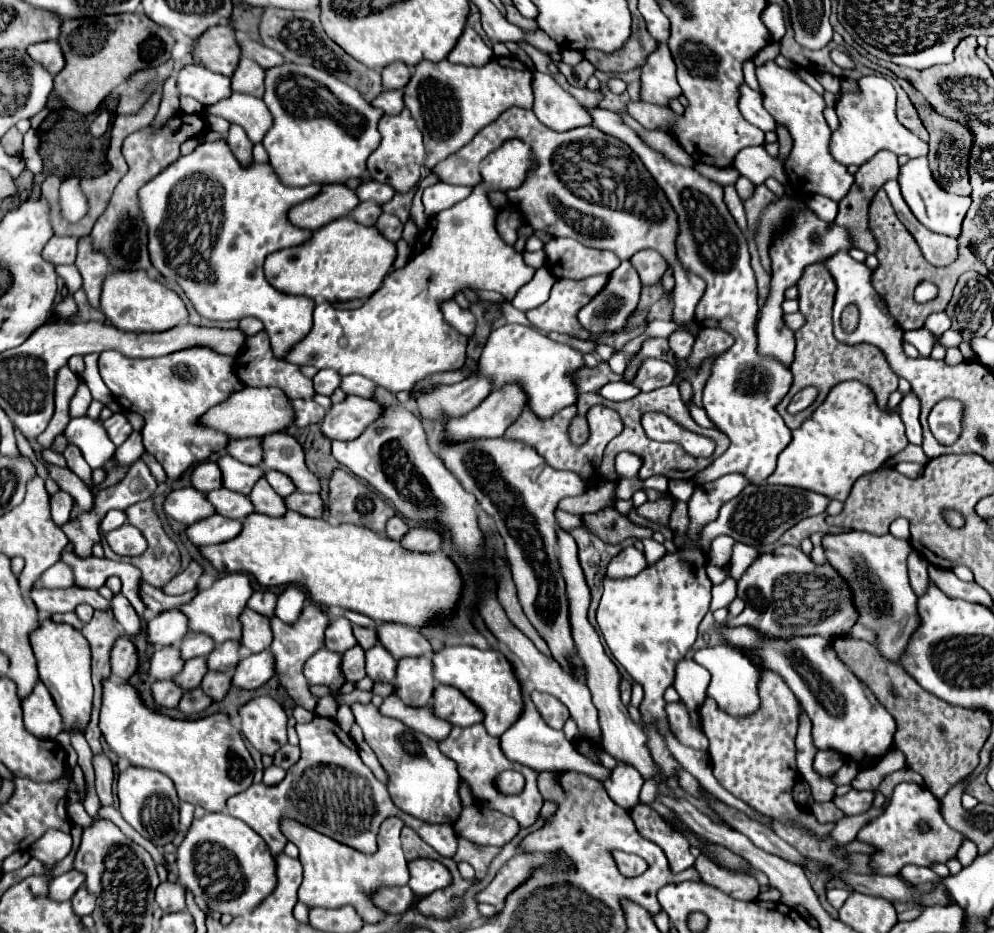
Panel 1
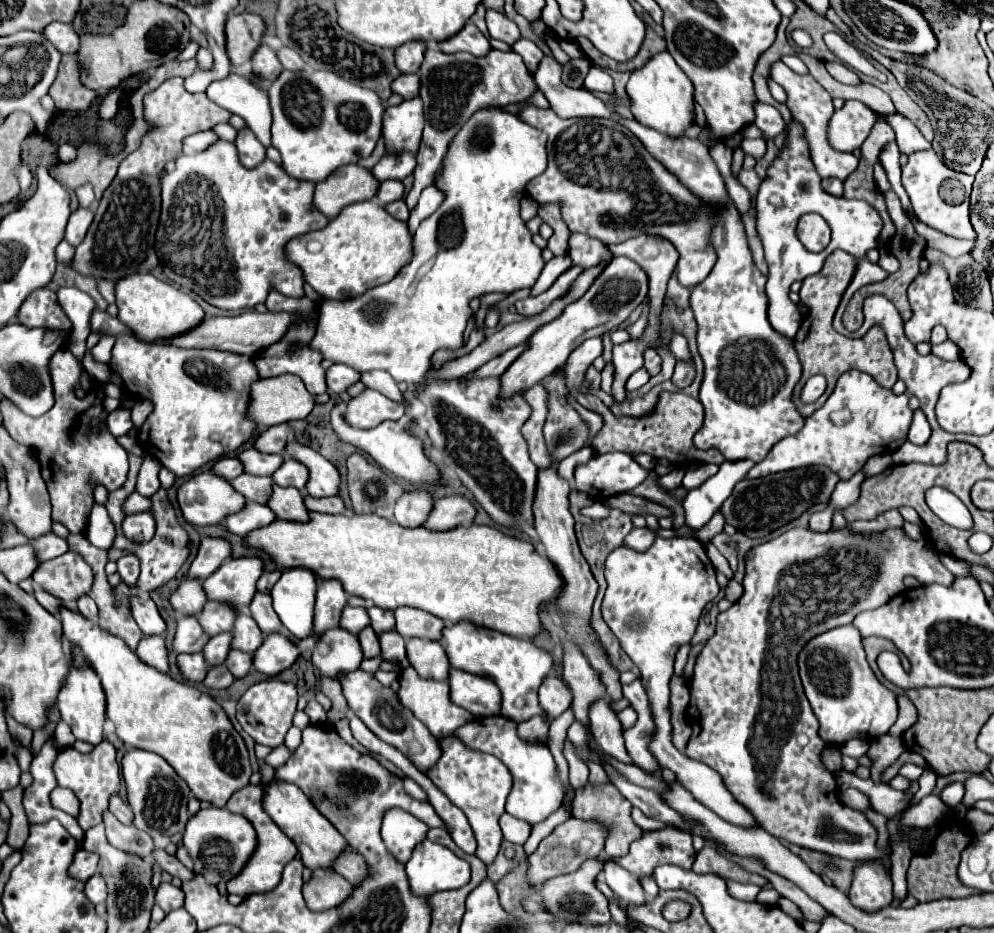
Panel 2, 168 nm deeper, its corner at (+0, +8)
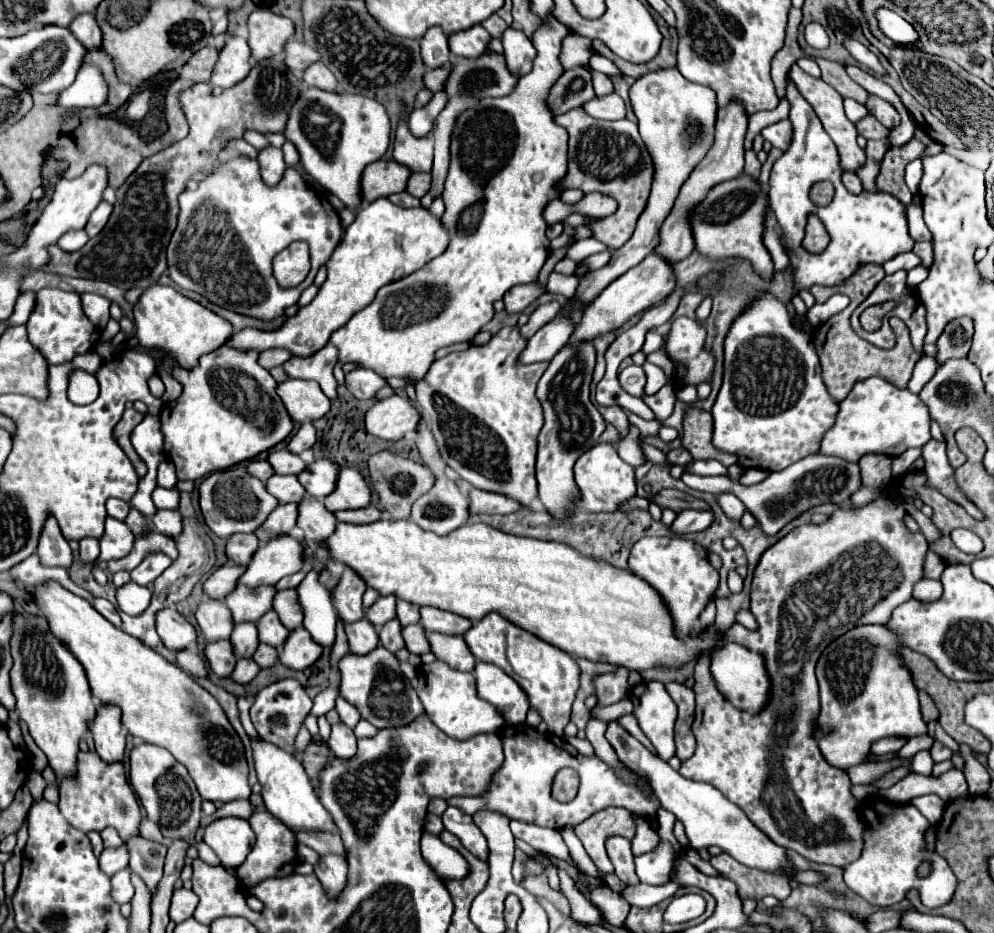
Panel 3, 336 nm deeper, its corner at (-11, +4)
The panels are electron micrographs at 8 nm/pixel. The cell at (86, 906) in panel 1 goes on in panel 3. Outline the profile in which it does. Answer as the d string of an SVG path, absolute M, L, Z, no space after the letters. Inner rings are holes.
M120 870L118 874L112 876L112 900L118 904L130 902L134 896L134 888L130 884L130 872Z

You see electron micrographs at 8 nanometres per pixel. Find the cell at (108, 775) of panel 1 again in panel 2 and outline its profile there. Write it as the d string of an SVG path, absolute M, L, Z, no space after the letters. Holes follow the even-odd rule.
M117 794L111 796L109 810L111 810L111 814L113 814L119 822L123 822L123 824L133 824L133 812L131 812L131 808L129 808Z

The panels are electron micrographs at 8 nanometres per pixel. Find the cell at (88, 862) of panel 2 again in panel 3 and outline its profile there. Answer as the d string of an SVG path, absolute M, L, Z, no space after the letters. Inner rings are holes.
M126 846L122 848L106 848L102 854L100 854L100 868L106 876L114 876L116 872L124 870L128 866L128 852L126 852Z

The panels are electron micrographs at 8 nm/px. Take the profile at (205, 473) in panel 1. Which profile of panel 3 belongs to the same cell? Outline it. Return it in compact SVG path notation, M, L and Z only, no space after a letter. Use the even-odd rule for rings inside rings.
M250 460L250 462L246 464L246 472L248 472L250 476L262 480L262 482L266 482L266 480L274 474L274 470L270 468L270 464L268 464L266 460Z

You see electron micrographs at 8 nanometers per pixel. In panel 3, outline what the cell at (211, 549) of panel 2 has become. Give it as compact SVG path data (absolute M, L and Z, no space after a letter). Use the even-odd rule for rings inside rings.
M232 534L230 538L226 538L226 556L238 566L246 566L256 548L258 538L254 534Z

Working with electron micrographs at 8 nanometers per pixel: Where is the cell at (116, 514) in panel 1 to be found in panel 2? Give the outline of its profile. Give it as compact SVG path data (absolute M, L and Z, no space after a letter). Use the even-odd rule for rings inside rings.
M133 492L133 494L127 498L125 506L123 506L123 510L125 510L127 514L145 512L145 510L149 510L149 508L151 508L151 500L145 498L145 496L139 496L139 492Z

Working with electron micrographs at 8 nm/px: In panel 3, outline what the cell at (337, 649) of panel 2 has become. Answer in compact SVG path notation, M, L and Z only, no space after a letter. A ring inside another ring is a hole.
M358 620L352 624L346 624L346 636L348 636L348 648L350 654L366 656L374 648L378 648L378 632L368 620Z

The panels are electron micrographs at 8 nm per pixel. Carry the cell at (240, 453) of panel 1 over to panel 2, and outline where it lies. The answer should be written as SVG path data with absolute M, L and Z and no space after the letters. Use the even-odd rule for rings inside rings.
M279 424L279 426L271 426L267 430L257 432L255 436L255 448L259 448L261 452L267 454L283 454L287 442L289 442L289 424Z

